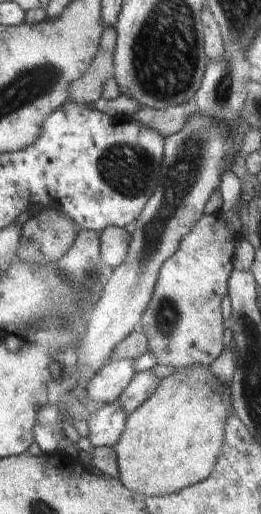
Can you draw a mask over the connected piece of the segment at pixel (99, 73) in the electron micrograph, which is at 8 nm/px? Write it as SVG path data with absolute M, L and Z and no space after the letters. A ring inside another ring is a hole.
M117 26L106 27L101 52L91 70L80 81L73 83L71 101L78 103L94 103L104 97L106 85L116 75L115 55L118 47Z

